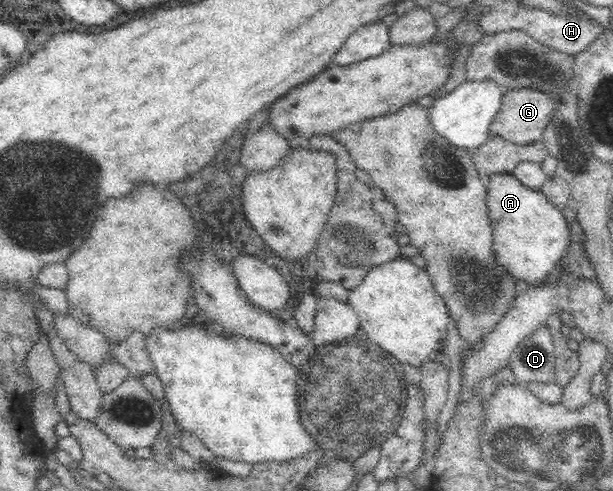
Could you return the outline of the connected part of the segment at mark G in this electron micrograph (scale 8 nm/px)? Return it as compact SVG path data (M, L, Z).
M533 86L509 89L503 96L501 109L491 124L490 133L499 135L515 144L529 144L542 139L547 127L553 122L553 116L558 110L567 105L559 91L545 91Z

